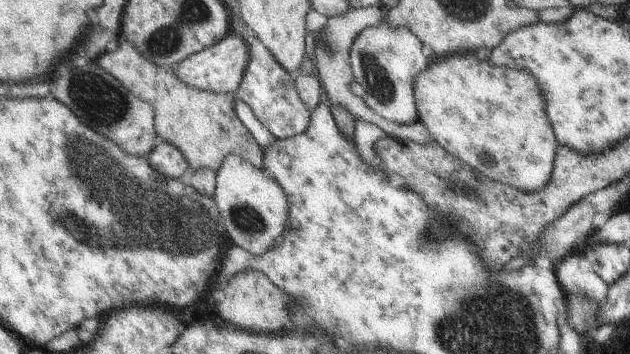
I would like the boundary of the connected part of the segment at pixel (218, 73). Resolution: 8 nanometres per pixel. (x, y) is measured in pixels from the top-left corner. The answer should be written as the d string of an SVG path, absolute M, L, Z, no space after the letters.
M239 34L228 35L219 42L205 48L203 51L188 57L177 73L180 78L199 89L213 90L219 93L235 94L240 89L240 83L251 62L251 51L248 43Z

